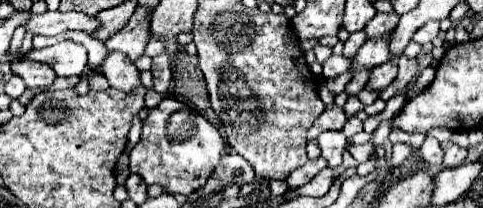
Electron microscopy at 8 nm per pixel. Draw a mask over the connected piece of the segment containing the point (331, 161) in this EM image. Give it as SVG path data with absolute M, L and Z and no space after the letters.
M322 132L318 136L318 146L322 150L322 158L326 158L328 168L336 168L342 164L342 154L346 148L344 132Z

